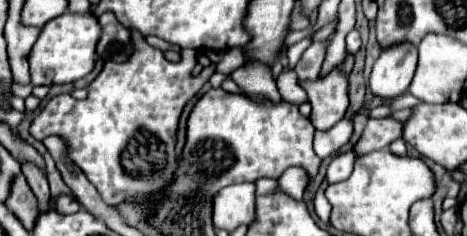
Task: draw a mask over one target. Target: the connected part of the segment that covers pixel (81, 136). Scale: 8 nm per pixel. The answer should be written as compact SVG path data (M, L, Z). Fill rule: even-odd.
M128 30L134 52L126 63L106 61L102 73L90 83L88 97L84 101L78 101L72 95L58 95L50 99L40 115L34 117L30 127L30 133L38 141L50 135L64 137L68 141L70 159L80 165L80 169L98 187L102 199L108 205L122 205L124 201L140 195L154 197L172 185L178 167L176 133L182 109L202 89L202 85L209 80L216 67L215 63L211 63L199 75L193 76L196 51L182 49L182 59L178 63L170 63L164 59L162 51L148 45L137 30ZM140 129L146 129L166 145L166 167L164 171L152 175L150 181L146 177L126 177L122 167L122 153Z

